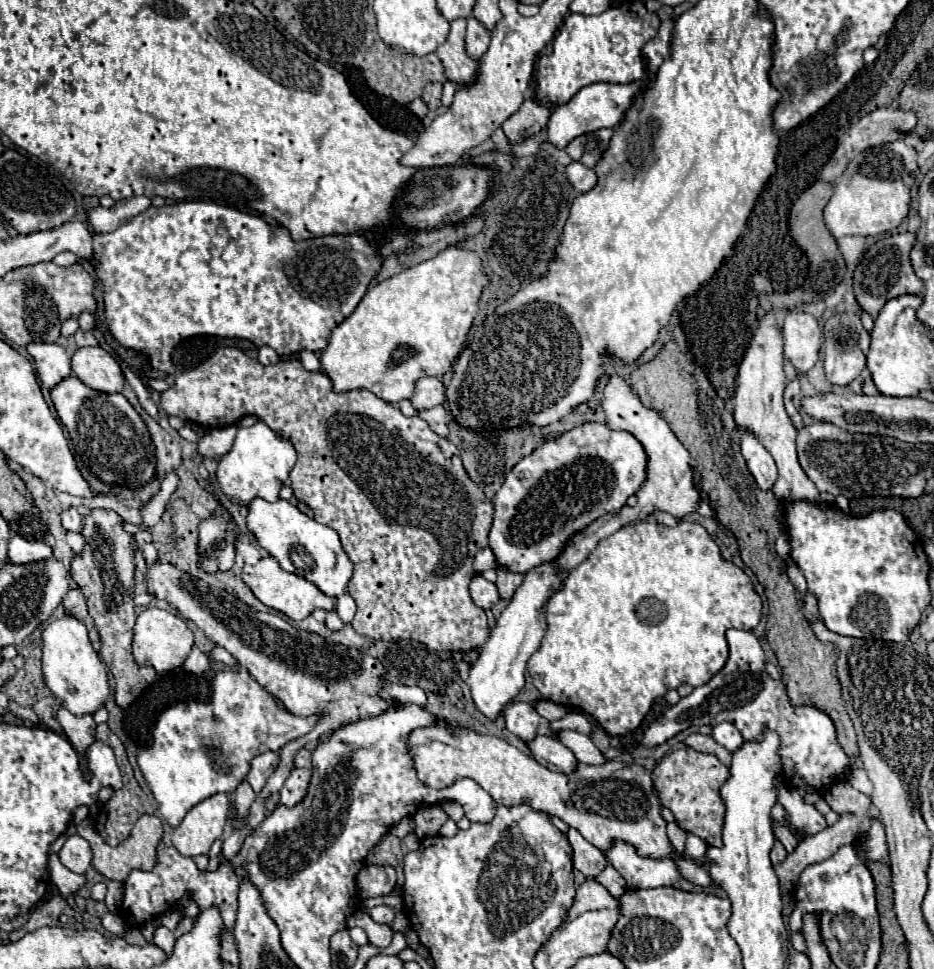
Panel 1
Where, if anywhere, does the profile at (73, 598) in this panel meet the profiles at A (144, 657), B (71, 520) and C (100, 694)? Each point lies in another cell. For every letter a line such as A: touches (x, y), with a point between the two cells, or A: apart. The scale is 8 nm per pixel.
A: apart
B: apart
C: touches (82, 623)

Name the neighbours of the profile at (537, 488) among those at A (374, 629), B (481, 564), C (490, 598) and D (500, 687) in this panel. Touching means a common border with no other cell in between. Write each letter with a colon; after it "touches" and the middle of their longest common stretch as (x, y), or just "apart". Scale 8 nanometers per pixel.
A: touches (492, 522)
B: touches (494, 554)
C: apart
D: touches (538, 565)

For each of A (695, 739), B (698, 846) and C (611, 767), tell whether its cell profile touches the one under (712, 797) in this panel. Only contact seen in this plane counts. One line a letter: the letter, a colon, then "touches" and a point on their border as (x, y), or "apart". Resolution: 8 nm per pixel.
A: touches (703, 752)
B: touches (698, 837)
C: touches (654, 788)

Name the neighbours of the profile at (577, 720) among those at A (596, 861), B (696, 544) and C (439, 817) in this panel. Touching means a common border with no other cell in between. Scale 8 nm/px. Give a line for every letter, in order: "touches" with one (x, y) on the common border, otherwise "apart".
A: apart
B: touches (581, 710)
C: apart

